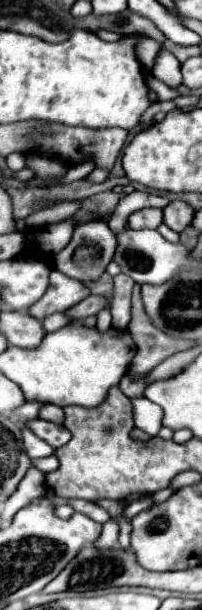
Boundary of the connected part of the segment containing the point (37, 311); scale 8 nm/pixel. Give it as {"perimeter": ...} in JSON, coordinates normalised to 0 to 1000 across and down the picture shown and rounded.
{"perimeter":[[[267,441],[248,448],[248,467],[238,467],[228,480],[139,507],[139,513],[208,526],[257,513],[337,510],[347,503],[366,503],[436,484],[446,484],[446,477],[416,470],[416,464],[366,461]]]}

